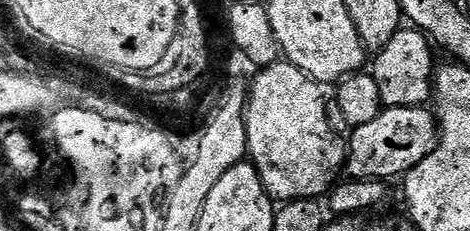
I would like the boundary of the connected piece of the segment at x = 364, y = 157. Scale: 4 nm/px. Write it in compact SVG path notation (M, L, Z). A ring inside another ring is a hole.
M427 107L418 108L384 108L374 118L374 122L366 122L366 126L358 126L351 129L352 141L346 144L346 172L354 180L383 180L391 181L391 176L403 177L418 162L424 159L436 149L438 139L438 120L435 115L428 113Z

